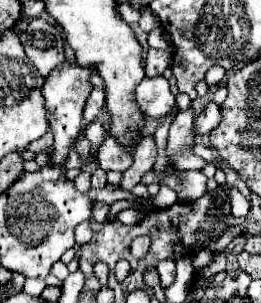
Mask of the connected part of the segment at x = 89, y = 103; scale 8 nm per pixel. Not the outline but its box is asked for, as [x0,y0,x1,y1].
[84,88,102,122]

